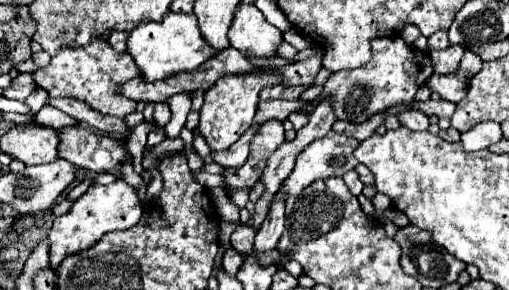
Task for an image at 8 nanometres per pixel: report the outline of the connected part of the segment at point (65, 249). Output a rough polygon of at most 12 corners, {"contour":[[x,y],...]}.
{"contour":[[122,178],[90,188],[48,234],[50,268],[142,216]]}

